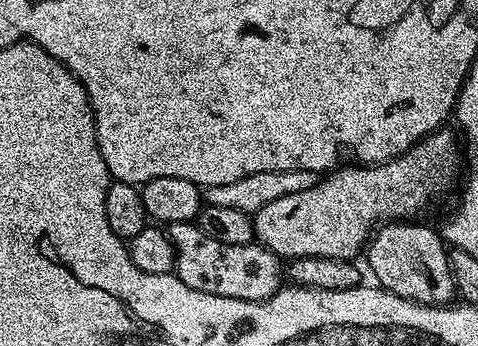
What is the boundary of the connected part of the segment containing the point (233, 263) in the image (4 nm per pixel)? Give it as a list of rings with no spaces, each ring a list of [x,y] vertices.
[[[198,223],[170,225],[169,235],[175,247],[174,275],[201,290],[205,294],[217,294],[221,298],[241,298],[245,302],[261,302],[276,296],[285,284],[284,261],[258,242],[229,246],[229,242],[217,242],[199,229]]]

